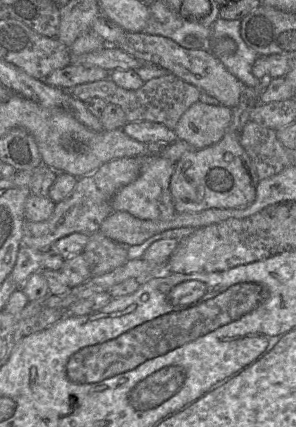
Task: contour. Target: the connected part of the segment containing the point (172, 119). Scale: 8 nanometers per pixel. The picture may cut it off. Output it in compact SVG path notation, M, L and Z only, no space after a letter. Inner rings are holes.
M170 73L144 82L137 90L123 89L110 78L105 78L94 82L79 84L70 92L82 101L92 97L98 97L105 100L107 103L121 107L125 113L127 122L154 122L162 124L172 130L175 128L184 112L195 102L199 101L199 97L202 94L194 85Z

